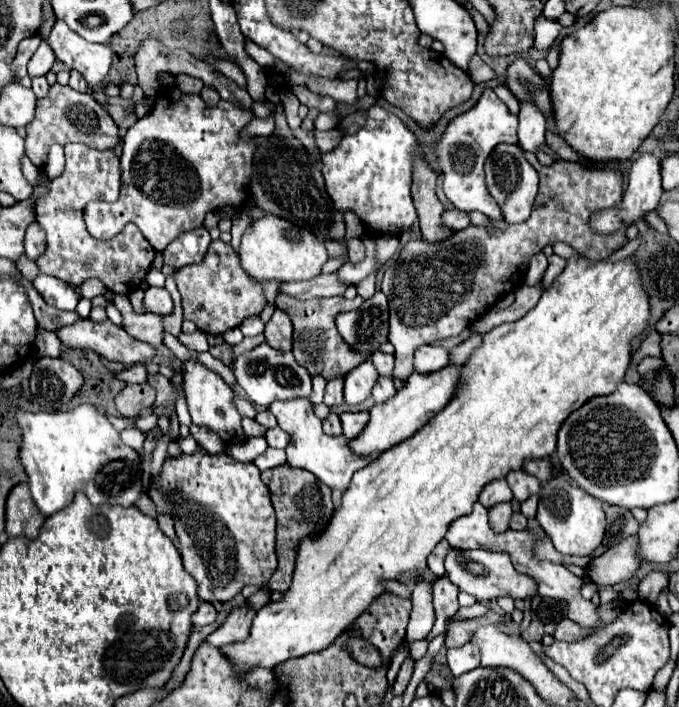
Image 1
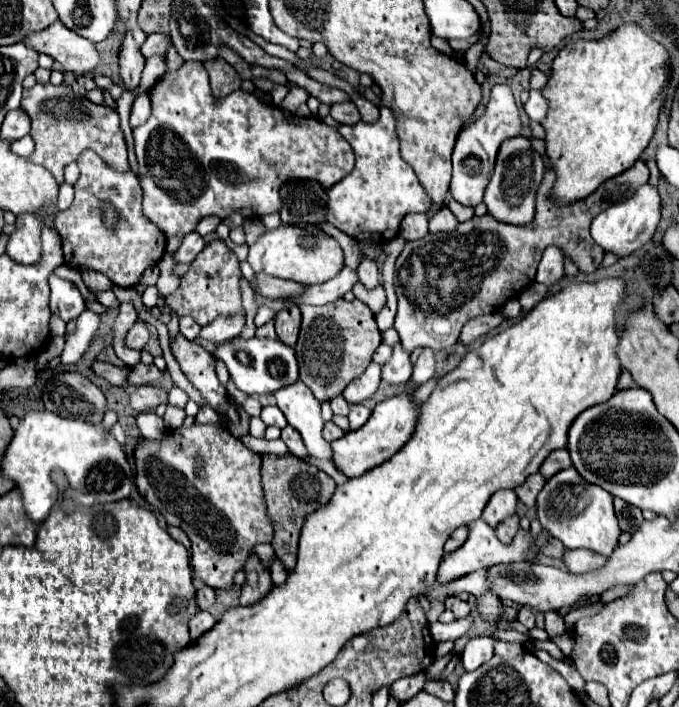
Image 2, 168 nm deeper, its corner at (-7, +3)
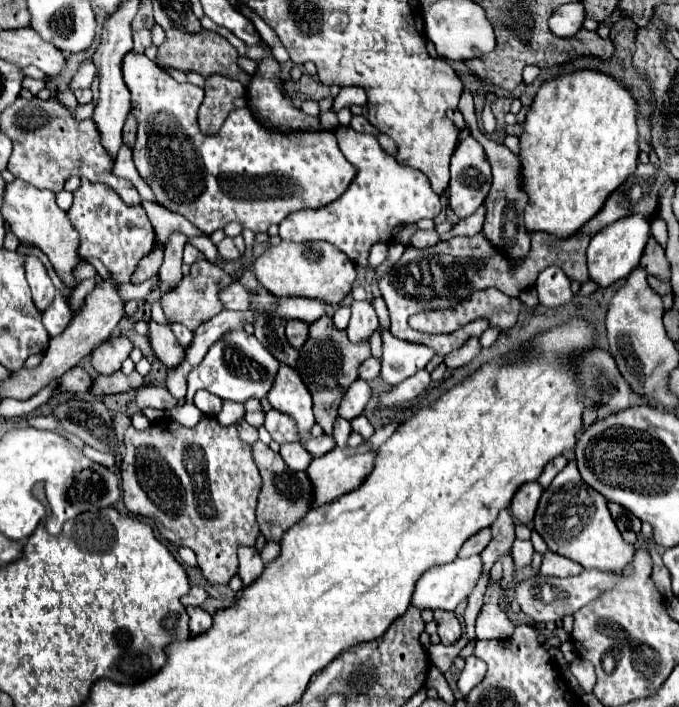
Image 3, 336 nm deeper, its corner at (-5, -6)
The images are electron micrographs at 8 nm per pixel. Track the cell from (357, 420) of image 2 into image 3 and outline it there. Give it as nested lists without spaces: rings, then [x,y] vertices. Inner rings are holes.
[[[366,416],[354,418],[354,420],[352,420],[352,430],[358,432],[364,440],[368,440],[368,438],[374,434],[374,428],[372,428],[372,424],[366,420]]]

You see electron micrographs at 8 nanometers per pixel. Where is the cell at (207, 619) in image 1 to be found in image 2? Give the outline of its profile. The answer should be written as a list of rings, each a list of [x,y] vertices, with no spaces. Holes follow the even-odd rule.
[[[200,587],[200,589],[196,591],[196,603],[198,603],[198,607],[200,607],[202,611],[210,609],[210,607],[214,605],[214,589],[212,589],[212,587]]]

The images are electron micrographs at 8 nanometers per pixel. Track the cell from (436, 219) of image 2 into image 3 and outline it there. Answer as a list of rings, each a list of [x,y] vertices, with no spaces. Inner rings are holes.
[[[432,228],[432,230],[418,230],[412,240],[410,246],[418,246],[418,248],[426,248],[426,246],[434,246],[440,242],[440,234]]]

